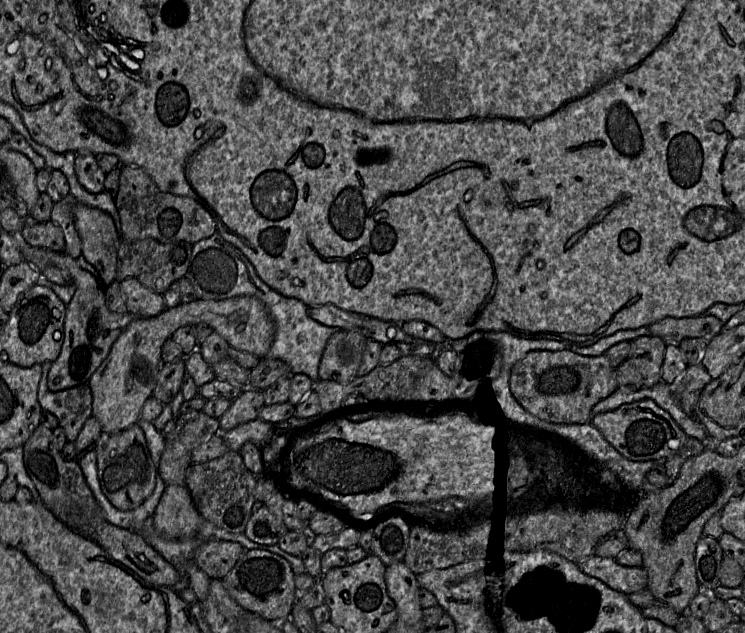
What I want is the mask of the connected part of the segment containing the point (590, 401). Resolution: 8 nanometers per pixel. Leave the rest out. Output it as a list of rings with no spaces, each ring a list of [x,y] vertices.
[[[531,351],[511,371],[509,392],[527,412],[558,424],[586,424],[593,407],[618,388],[616,369],[605,355],[588,357],[563,351]]]

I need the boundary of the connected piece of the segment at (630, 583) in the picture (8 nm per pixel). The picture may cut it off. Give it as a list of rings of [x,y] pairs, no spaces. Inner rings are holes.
[[[592,555],[578,564],[588,576],[599,579],[608,587],[625,595],[647,588],[648,574],[643,567],[625,567],[613,558]]]

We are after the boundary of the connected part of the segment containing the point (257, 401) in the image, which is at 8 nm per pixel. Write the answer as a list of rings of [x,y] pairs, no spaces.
[[[244,388],[243,392],[232,401],[228,410],[218,419],[220,432],[229,431],[257,419],[259,411],[264,406],[263,391]]]

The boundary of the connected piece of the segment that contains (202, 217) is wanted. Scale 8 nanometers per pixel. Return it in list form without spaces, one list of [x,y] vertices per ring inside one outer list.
[[[120,165],[119,189],[114,200],[121,220],[121,237],[126,241],[152,238],[161,243],[186,241],[194,245],[218,233],[212,214],[202,204],[187,196],[162,192],[138,166]]]

